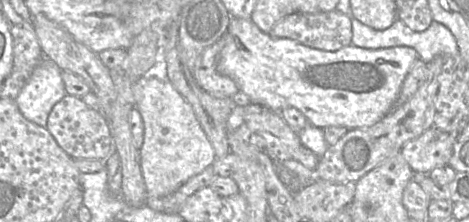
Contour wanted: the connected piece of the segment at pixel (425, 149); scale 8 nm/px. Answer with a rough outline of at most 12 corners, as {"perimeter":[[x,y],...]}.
{"perimeter":[[431,128],[400,153],[415,175],[448,165],[452,137]]}

